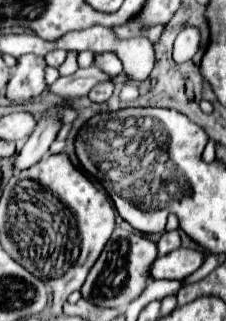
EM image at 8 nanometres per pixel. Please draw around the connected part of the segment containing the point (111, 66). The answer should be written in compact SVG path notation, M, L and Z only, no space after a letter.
M96 54L96 62L94 62L100 70L104 70L110 78L116 78L122 72L122 62L114 56L114 54Z

